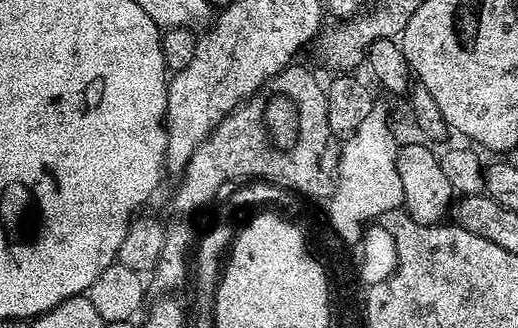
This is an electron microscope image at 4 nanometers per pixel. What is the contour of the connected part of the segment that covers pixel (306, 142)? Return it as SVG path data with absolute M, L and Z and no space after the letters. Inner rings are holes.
M298 64L288 65L286 68L282 68L280 72L275 75L273 79L274 84L270 84L266 92L262 93L262 96L256 97L255 100L248 98L244 100L239 107L234 108L227 117L216 126L211 135L206 136L202 142L197 146L197 150L193 152L193 158L189 160L186 166L183 167L181 176L183 179L179 191L177 191L173 196L173 210L177 214L178 218L185 220L192 216L197 210L201 209L203 206L211 203L220 192L223 190L222 182L250 182L250 181L268 181L272 184L279 185L280 188L290 190L291 192L298 194L300 197L312 196L315 200L320 200L320 202L326 201L330 197L331 193L335 191L335 182L339 174L339 149L340 146L334 146L332 141L335 135L333 130L329 128L329 110L327 109L327 94L319 93L319 88L315 87L315 82L318 79L318 75L314 71L307 68L301 68L297 66Z

